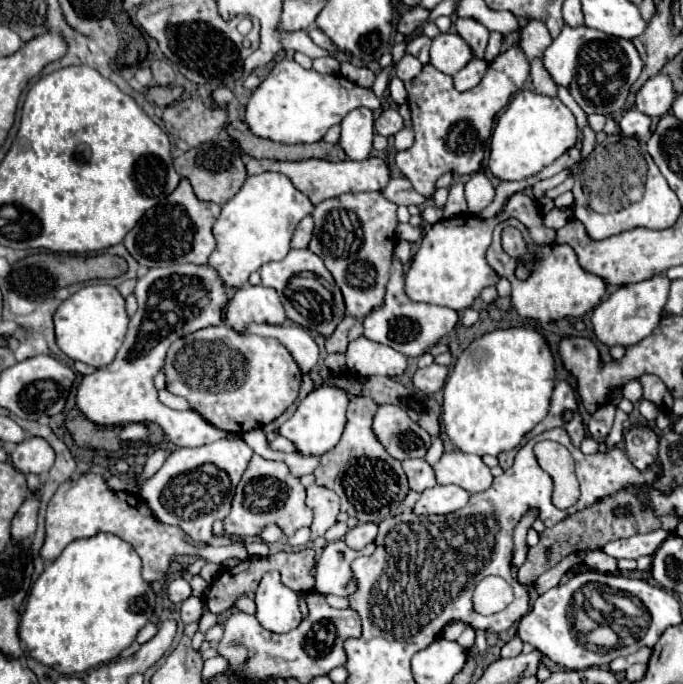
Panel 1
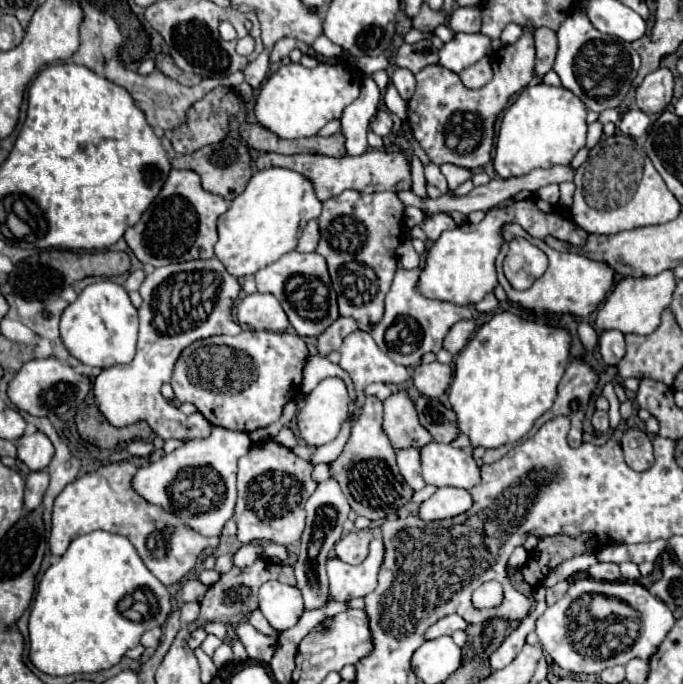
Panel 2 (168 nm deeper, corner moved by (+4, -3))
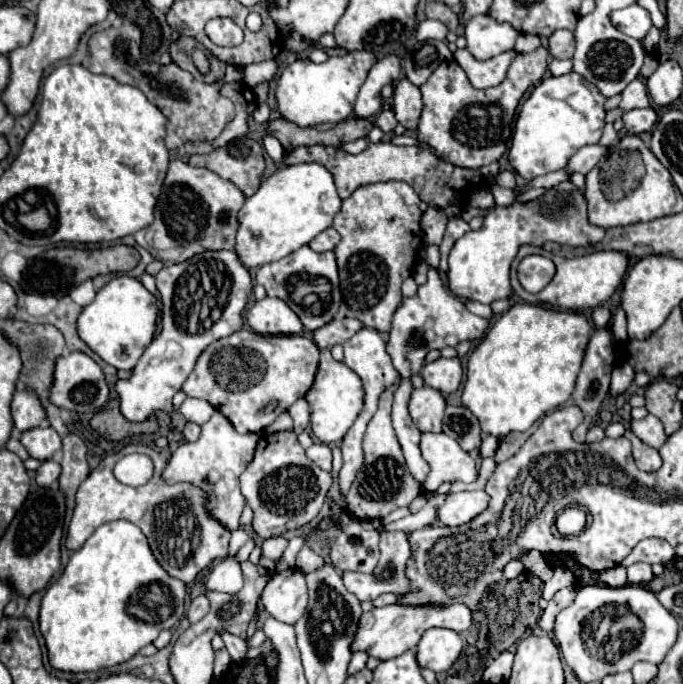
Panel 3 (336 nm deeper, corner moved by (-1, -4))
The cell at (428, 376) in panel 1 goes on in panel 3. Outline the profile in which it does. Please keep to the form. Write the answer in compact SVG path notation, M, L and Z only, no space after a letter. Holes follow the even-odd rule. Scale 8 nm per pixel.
M440 357L434 363L426 363L420 375L424 377L428 387L434 387L442 393L454 393L462 383L464 371L462 371L462 363L458 357L454 359Z

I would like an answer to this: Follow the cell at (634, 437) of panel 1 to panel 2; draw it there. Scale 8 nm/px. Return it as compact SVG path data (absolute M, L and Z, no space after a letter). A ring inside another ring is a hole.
M627 430L621 436L621 448L625 452L625 462L629 468L643 472L653 464L653 444L647 432L643 430Z

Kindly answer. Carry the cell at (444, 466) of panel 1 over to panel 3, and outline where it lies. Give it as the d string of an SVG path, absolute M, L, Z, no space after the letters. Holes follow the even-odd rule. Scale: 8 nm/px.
M422 433L420 451L432 467L424 481L426 491L436 491L444 481L472 483L478 477L474 459L444 433Z

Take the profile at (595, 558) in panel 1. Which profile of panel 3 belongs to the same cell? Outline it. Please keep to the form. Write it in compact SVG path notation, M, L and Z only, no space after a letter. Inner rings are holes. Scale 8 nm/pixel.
M618 565L614 569L602 571L600 573L600 581L606 583L608 587L624 587L626 585L626 569L622 565Z

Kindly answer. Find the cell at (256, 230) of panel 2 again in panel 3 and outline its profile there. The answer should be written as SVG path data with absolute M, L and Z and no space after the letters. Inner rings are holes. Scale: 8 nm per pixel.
M320 163L286 165L268 179L260 189L246 199L238 221L236 253L246 267L260 267L278 261L292 251L308 245L318 233L332 225L334 215L340 211L342 199L336 193L332 173Z

